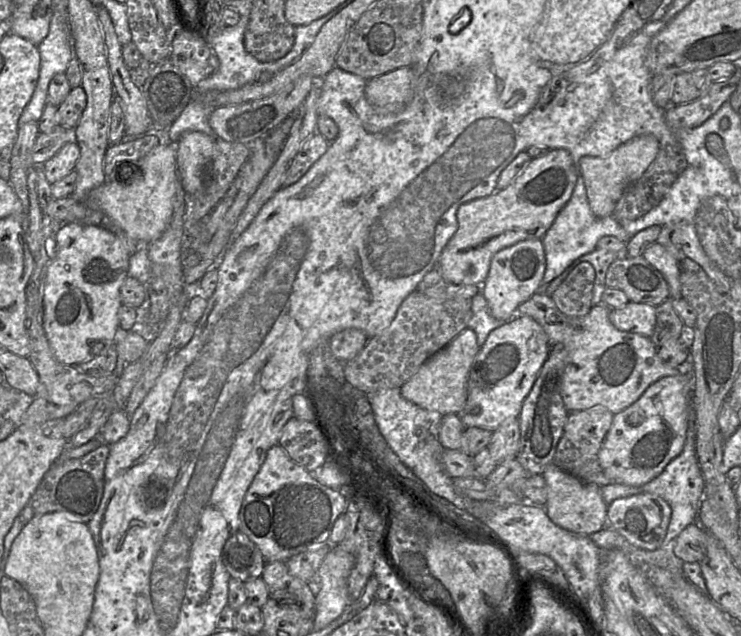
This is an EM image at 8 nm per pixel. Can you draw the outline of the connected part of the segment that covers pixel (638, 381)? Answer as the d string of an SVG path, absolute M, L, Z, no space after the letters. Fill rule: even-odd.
M535 292L523 302L517 314L533 318L547 334L551 344L562 344L568 353L568 363L561 381L561 396L569 412L577 412L597 407L604 407L617 414L633 404L654 382L665 376L678 376L680 371L666 365L658 356L658 349L650 337L624 332L617 329L609 319L611 308L605 304L593 306L584 316L567 316L555 305L550 296L544 292Z

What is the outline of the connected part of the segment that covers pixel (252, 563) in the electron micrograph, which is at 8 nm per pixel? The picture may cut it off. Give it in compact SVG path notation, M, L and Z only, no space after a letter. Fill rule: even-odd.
M240 530L226 541L222 550L222 562L230 577L241 582L261 578L266 565L260 549Z

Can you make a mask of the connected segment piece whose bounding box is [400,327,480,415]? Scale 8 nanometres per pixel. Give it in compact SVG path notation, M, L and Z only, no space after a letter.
M467 327L420 366L400 388L402 397L423 409L439 412L441 415L460 414L467 400L470 368L479 350L476 333Z

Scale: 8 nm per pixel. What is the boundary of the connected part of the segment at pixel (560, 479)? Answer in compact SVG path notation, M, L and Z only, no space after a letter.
M554 462L541 475L547 486L547 502L544 508L548 517L557 526L575 534L592 535L607 525L607 504L601 495L601 487L584 482L560 469Z

